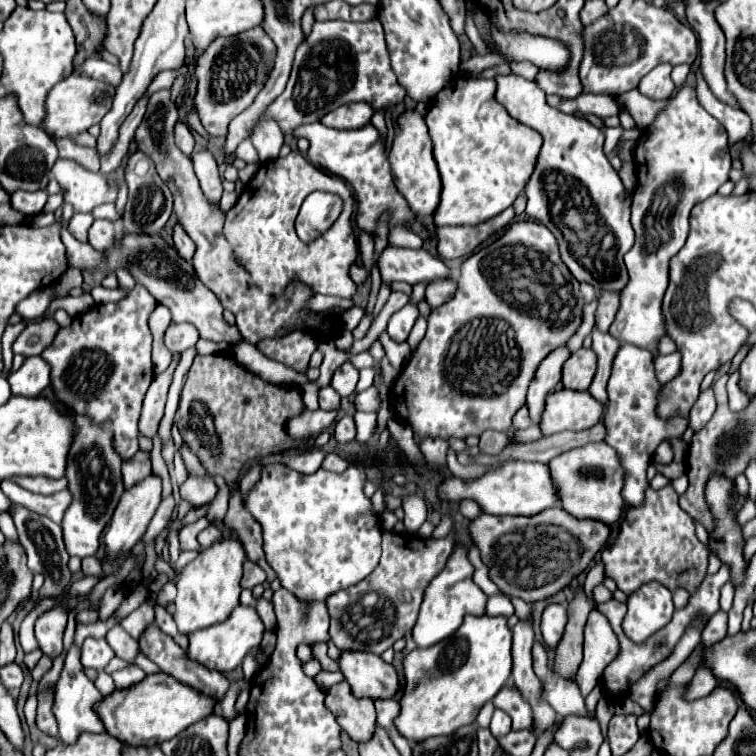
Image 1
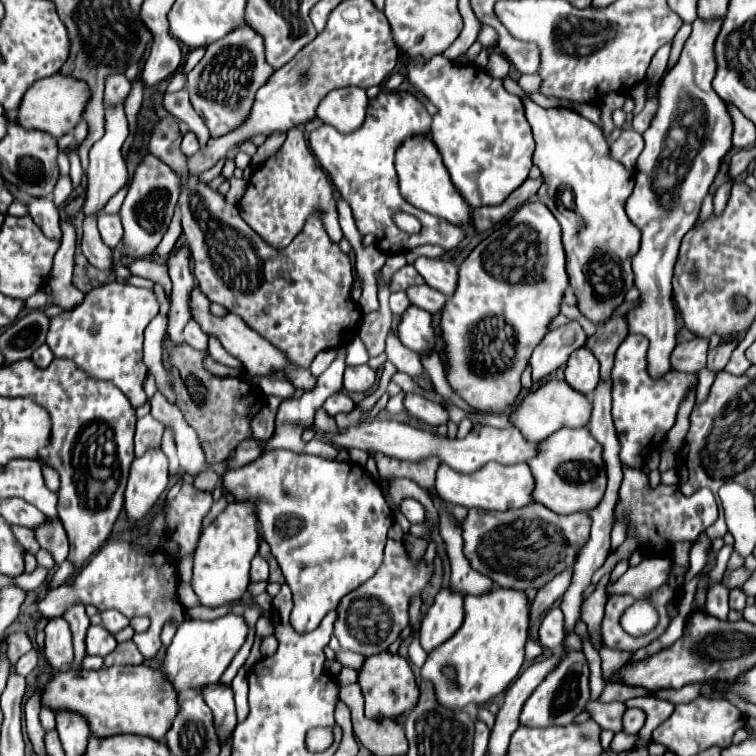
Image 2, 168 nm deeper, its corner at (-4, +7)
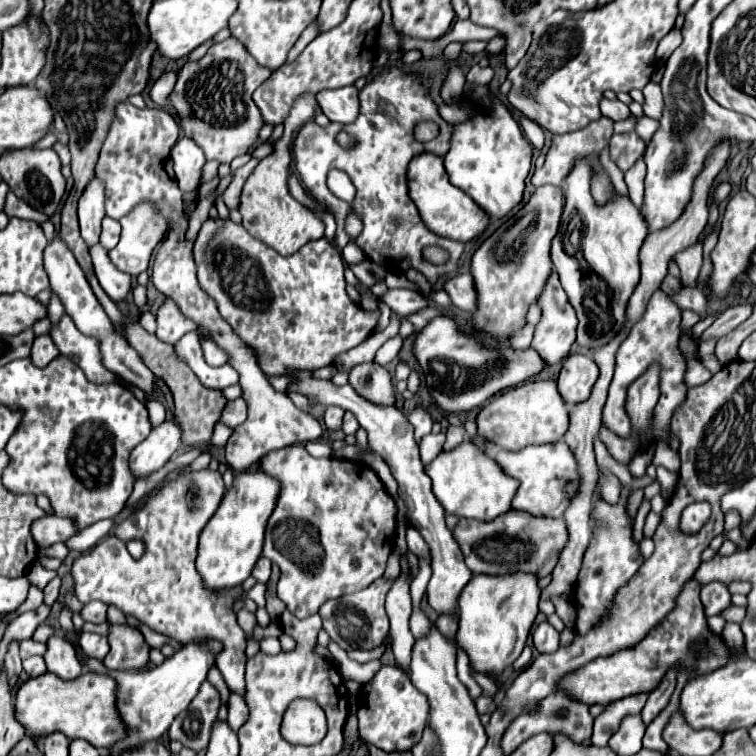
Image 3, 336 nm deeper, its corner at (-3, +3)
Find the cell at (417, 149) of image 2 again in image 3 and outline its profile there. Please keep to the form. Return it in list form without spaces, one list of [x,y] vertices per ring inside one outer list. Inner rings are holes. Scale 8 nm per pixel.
[[[434,153],[416,155],[408,165],[406,183],[408,183],[408,195],[414,201],[414,205],[418,207],[422,221],[434,233],[466,243],[486,229],[488,215],[462,189],[454,187],[448,181],[448,175],[446,175],[444,165],[442,165],[442,157],[438,157]]]

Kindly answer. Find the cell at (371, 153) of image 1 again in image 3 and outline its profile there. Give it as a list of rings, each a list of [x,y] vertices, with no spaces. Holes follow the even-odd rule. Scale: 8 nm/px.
[[[400,67],[384,69],[372,83],[368,83],[360,91],[360,115],[356,123],[348,125],[348,133],[354,137],[354,147],[342,147],[336,141],[336,135],[342,131],[342,125],[330,123],[328,127],[318,127],[314,121],[308,121],[294,139],[294,165],[302,177],[306,189],[320,203],[332,209],[334,219],[338,223],[336,231],[336,247],[342,249],[348,243],[348,233],[344,229],[344,219],[350,213],[356,213],[362,219],[362,233],[354,239],[366,253],[368,259],[382,265],[388,271],[404,273],[410,267],[422,271],[426,279],[434,285],[442,275],[454,273],[458,269],[458,259],[464,251],[464,243],[450,241],[432,233],[424,221],[420,219],[414,203],[406,195],[406,165],[408,161],[422,153],[430,151],[436,155],[444,155],[448,149],[452,125],[446,123],[434,105],[434,101],[426,95],[418,77],[406,75]],[[418,121],[434,121],[440,127],[436,139],[428,143],[418,143],[412,135],[412,127]],[[330,169],[342,169],[350,175],[356,185],[356,197],[352,203],[346,203],[330,193],[326,187],[326,175]],[[428,245],[438,245],[450,253],[450,259],[444,265],[434,265],[424,259],[422,251]]]

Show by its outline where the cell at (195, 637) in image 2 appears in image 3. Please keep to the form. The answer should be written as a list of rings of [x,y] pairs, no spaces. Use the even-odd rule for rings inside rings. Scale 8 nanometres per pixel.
[[[216,639],[210,641],[188,641],[180,649],[176,649],[174,655],[166,657],[162,665],[156,665],[152,669],[144,671],[106,671],[106,667],[100,661],[88,659],[84,665],[84,671],[94,671],[94,673],[106,673],[118,681],[118,709],[122,713],[122,721],[126,723],[128,735],[118,741],[110,749],[112,755],[122,753],[130,747],[142,745],[146,741],[158,739],[162,733],[168,731],[172,719],[182,713],[190,701],[198,695],[200,685],[208,679],[208,671],[216,667],[216,657],[222,651],[222,643]]]

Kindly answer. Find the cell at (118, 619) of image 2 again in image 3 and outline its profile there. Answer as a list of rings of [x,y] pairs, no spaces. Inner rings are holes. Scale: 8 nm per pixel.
[[[92,601],[90,605],[84,605],[82,617],[84,617],[84,621],[90,621],[90,623],[106,623],[108,605],[102,605],[102,601]]]

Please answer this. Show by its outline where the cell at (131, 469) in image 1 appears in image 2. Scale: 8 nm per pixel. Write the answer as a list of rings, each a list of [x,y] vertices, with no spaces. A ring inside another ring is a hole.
[[[145,415],[137,421],[137,433],[135,433],[135,457],[141,457],[147,449],[159,447],[163,435],[163,423],[153,419],[151,415]]]

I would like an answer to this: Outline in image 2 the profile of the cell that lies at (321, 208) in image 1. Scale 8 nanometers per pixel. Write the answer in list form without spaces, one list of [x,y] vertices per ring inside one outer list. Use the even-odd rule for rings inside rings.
[[[165,117],[157,123],[151,133],[149,153],[161,157],[175,173],[185,177],[183,191],[179,197],[179,207],[183,211],[183,233],[187,235],[189,249],[195,257],[195,277],[203,293],[213,301],[223,305],[227,311],[239,315],[253,331],[271,341],[275,347],[285,351],[293,363],[309,367],[317,353],[333,347],[347,345],[357,333],[363,319],[359,305],[351,299],[353,285],[353,267],[349,255],[345,255],[337,243],[331,243],[327,233],[321,227],[317,215],[313,215],[305,229],[281,251],[267,251],[267,243],[241,219],[235,205],[225,203],[225,197],[211,189],[207,183],[201,183],[197,175],[187,173],[187,157],[179,149],[181,133],[173,117]]]

